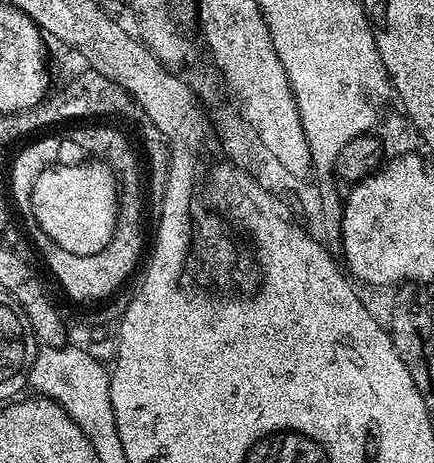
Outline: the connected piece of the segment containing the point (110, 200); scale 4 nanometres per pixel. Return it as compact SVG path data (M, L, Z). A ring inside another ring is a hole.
M85 160L87 161L79 161L76 165L56 164L52 168L41 171L41 175L37 175L33 183L31 192L29 211L37 219L41 231L45 231L45 235L49 235L53 243L65 247L65 251L73 255L93 255L101 251L115 236L115 220L118 219L120 184L114 170L102 160Z

